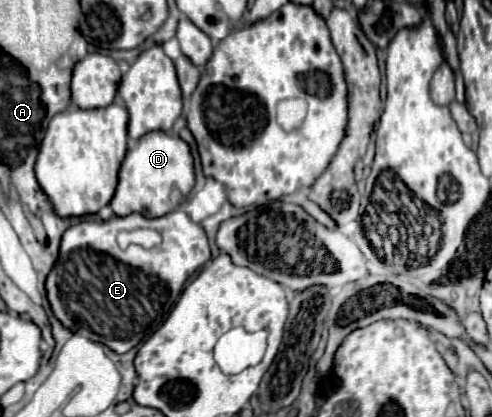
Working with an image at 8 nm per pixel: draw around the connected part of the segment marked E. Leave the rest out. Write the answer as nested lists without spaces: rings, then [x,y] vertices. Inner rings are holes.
[[[182,210],[168,212],[160,218],[148,218],[144,214],[128,214],[128,216],[114,216],[106,222],[80,222],[76,226],[70,226],[62,234],[60,254],[46,278],[46,296],[50,302],[50,308],[54,316],[74,334],[84,336],[92,342],[100,342],[108,346],[116,354],[126,354],[134,346],[146,342],[168,318],[170,310],[178,302],[178,296],[184,288],[184,282],[210,260],[210,246],[206,232],[200,224],[192,222],[188,214]],[[142,222],[150,222],[152,228],[156,228],[162,234],[162,244],[154,246],[150,250],[142,246],[128,246],[126,250],[120,250],[116,244],[116,234],[120,230],[134,230],[142,228]],[[82,270],[90,270],[90,278],[82,276]]]

